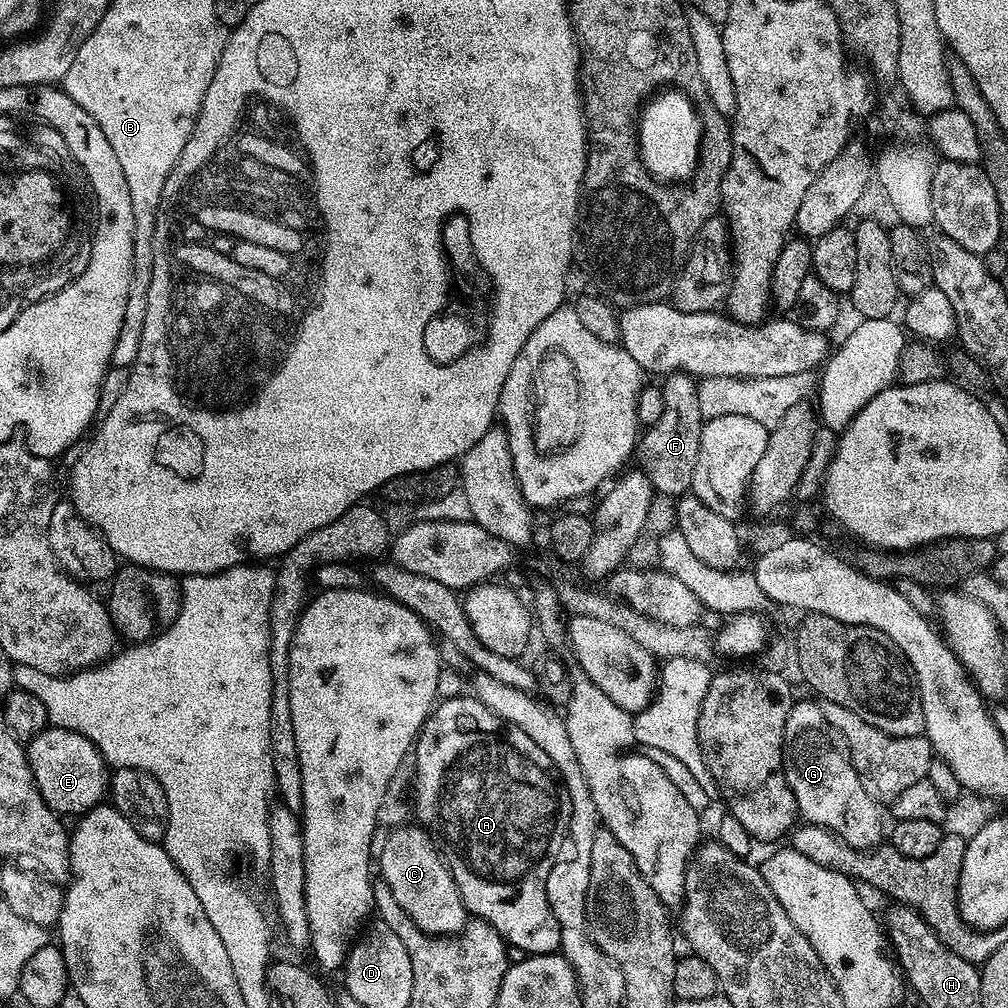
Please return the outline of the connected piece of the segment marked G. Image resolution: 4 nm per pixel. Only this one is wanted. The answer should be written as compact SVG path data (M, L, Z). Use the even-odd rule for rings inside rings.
M797 699L793 703L790 714L786 718L786 730L784 731L784 777L790 786L790 790L796 799L797 813L807 823L817 824L828 828L831 832L841 836L850 846L855 848L875 848L885 839L886 824L880 817L881 805L862 790L862 782L858 778L858 770L854 770L854 762L850 758L850 750L846 746L846 738L822 714L820 704L811 704L808 700Z

